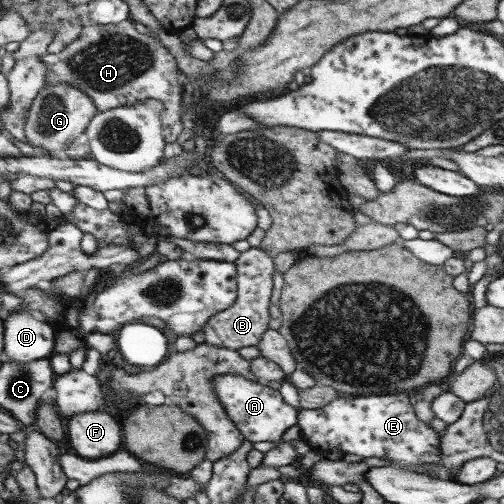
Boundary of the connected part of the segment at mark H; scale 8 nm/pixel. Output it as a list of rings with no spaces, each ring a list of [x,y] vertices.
[[[125,20],[121,23],[112,24],[91,24],[87,25],[82,35],[74,43],[59,54],[47,53],[42,56],[42,60],[47,65],[46,72],[47,86],[57,86],[65,83],[77,87],[91,97],[99,112],[119,108],[120,106],[134,105],[138,102],[149,100],[161,100],[166,104],[166,109],[162,112],[163,130],[167,143],[175,144],[175,140],[184,131],[183,126],[183,104],[181,104],[181,84],[179,84],[178,61],[174,53],[156,37],[139,34],[133,21]]]

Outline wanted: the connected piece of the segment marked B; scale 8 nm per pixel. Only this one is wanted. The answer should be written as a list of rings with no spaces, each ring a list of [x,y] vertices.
[[[258,247],[243,251],[235,263],[238,270],[237,300],[229,308],[211,316],[202,332],[209,344],[239,350],[245,346],[257,346],[265,331],[269,330],[269,320],[278,316],[273,286],[273,272],[277,270],[274,258]]]

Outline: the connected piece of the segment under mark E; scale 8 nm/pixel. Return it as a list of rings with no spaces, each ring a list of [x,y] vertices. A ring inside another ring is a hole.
[[[404,393],[364,397],[337,397],[321,408],[298,409],[300,438],[311,450],[323,453],[335,450],[365,458],[389,459],[415,469],[433,465],[440,458],[441,434],[417,420]]]

